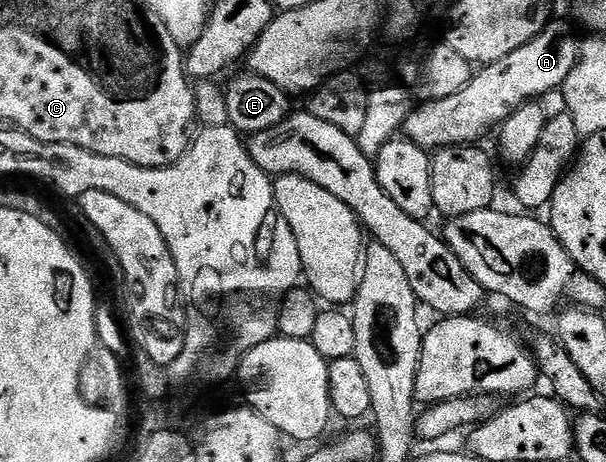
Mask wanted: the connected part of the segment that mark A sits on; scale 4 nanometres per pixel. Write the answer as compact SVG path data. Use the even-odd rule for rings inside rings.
M552 19L532 43L524 43L524 47L512 51L512 55L504 55L504 59L496 59L496 63L479 68L456 95L415 104L404 126L405 140L427 151L481 142L481 137L489 129L494 131L501 127L516 107L561 89L568 75L572 75L572 67L578 65L580 54L580 37L574 34L573 27L566 21Z

